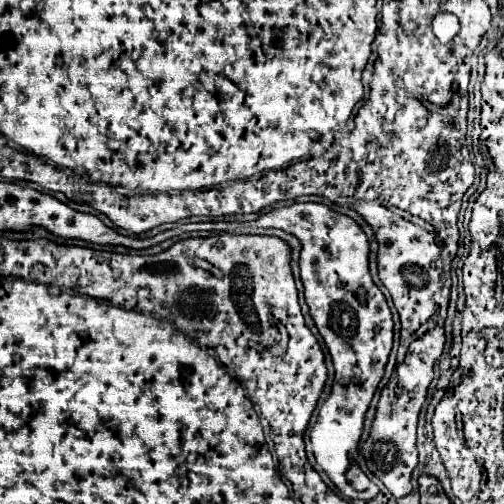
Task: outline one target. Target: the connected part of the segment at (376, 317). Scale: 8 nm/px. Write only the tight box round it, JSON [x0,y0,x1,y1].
[201,202,393,500]

